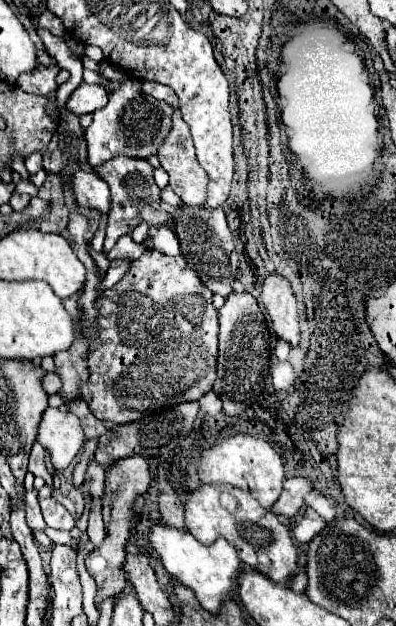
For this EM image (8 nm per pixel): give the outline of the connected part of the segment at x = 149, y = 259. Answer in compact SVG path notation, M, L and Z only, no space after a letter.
M146 250L132 262L128 274L100 296L100 342L96 342L96 350L88 356L90 378L84 384L84 400L92 414L104 422L128 424L156 410L156 406L168 406L160 398L160 374L176 374L172 366L176 366L176 358L188 358L188 350L194 350L194 334L218 334L212 292L200 282L182 254L166 256Z

